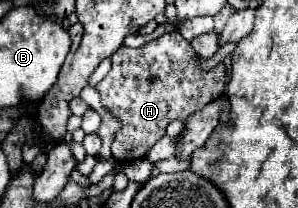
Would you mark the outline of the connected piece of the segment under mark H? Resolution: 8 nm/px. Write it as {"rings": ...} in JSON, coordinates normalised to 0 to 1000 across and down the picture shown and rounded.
{"rings":[[[597,149],[544,168],[470,236],[403,226],[376,264],[376,332],[322,409],[342,505],[409,582],[409,620],[376,688],[376,755],[403,784],[483,764],[503,707],[557,649],[557,601],[584,572],[624,582],[644,543],[752,447],[765,341],[738,303],[718,332],[671,332],[678,284]]]}

